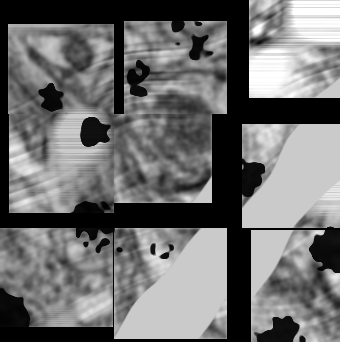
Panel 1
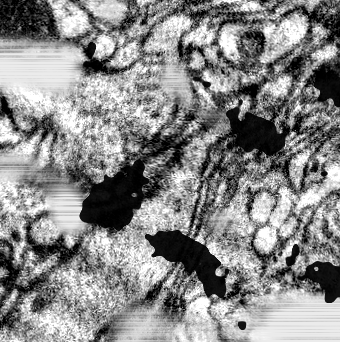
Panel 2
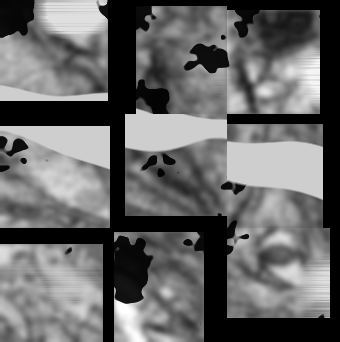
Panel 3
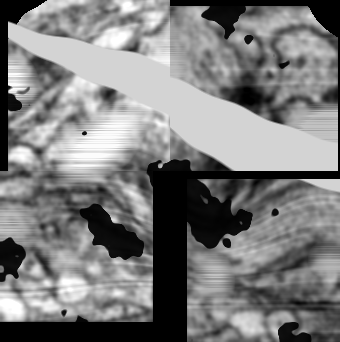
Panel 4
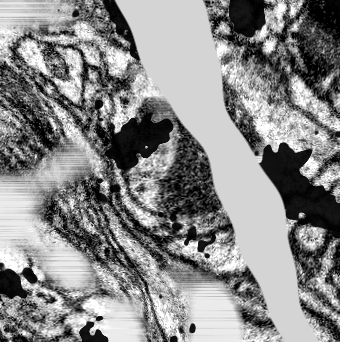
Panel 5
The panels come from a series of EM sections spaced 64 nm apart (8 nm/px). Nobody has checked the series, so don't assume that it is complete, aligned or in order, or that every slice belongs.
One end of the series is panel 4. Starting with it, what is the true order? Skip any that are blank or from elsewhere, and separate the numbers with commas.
4, 2, 3, 1, 5

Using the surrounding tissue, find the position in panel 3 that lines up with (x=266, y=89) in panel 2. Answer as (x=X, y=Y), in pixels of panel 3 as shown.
(x=250, y=278)

